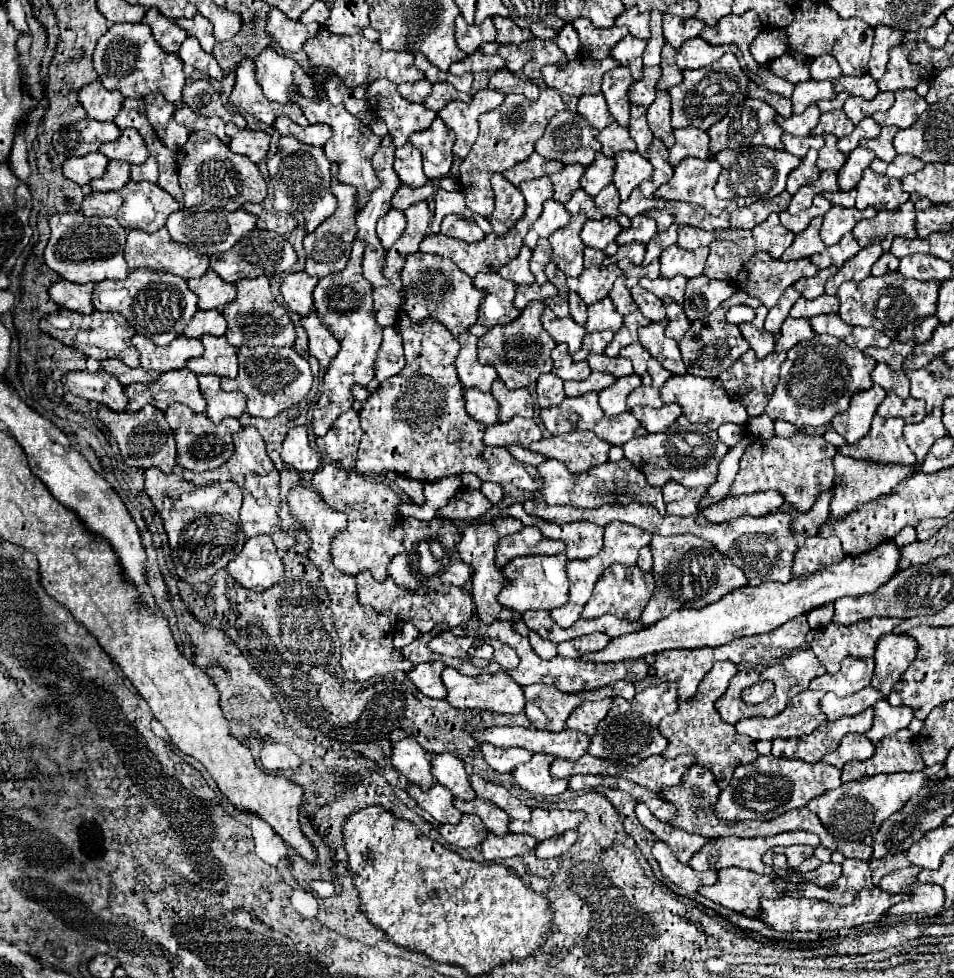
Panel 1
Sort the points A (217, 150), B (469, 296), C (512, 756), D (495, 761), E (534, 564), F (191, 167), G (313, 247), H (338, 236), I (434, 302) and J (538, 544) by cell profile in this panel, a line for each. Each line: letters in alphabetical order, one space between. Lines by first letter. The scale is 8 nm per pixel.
A F
B I
C D
E
G H
J

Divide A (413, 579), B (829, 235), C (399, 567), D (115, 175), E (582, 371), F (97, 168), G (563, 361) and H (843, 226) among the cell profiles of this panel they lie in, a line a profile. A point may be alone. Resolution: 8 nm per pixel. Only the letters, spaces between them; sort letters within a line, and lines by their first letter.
A C
B H
D
E G
F

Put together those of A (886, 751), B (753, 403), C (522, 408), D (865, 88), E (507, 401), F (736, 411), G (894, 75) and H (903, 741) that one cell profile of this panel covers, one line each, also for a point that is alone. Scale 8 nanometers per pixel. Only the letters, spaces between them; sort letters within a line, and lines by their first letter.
A H
B
C E
D
F
G

